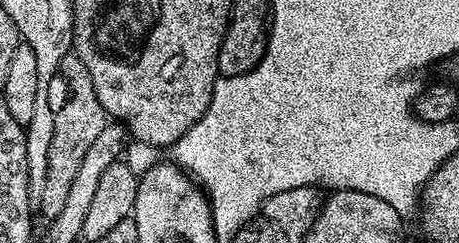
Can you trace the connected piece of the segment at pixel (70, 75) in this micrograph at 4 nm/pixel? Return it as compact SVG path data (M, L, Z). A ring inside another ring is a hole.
M75 53L63 57L59 75L62 80L65 78L69 82L69 96L65 104L62 107L60 104L55 111L55 133L51 136L51 153L47 156L47 182L39 204L39 211L45 214L46 220L59 217L79 164L83 162L87 149L99 137L99 133L103 133L107 122L103 105L99 105L99 97L95 97L95 85L91 85L91 73L87 73L87 65L83 65Z

